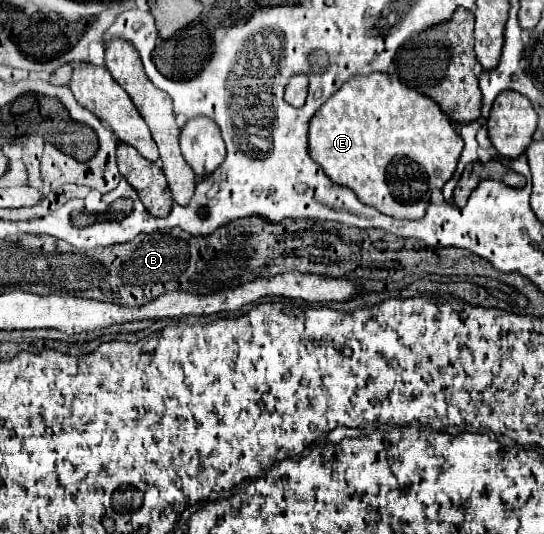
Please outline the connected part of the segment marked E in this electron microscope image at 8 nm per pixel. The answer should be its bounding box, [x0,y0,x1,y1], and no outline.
[308,73,464,219]

